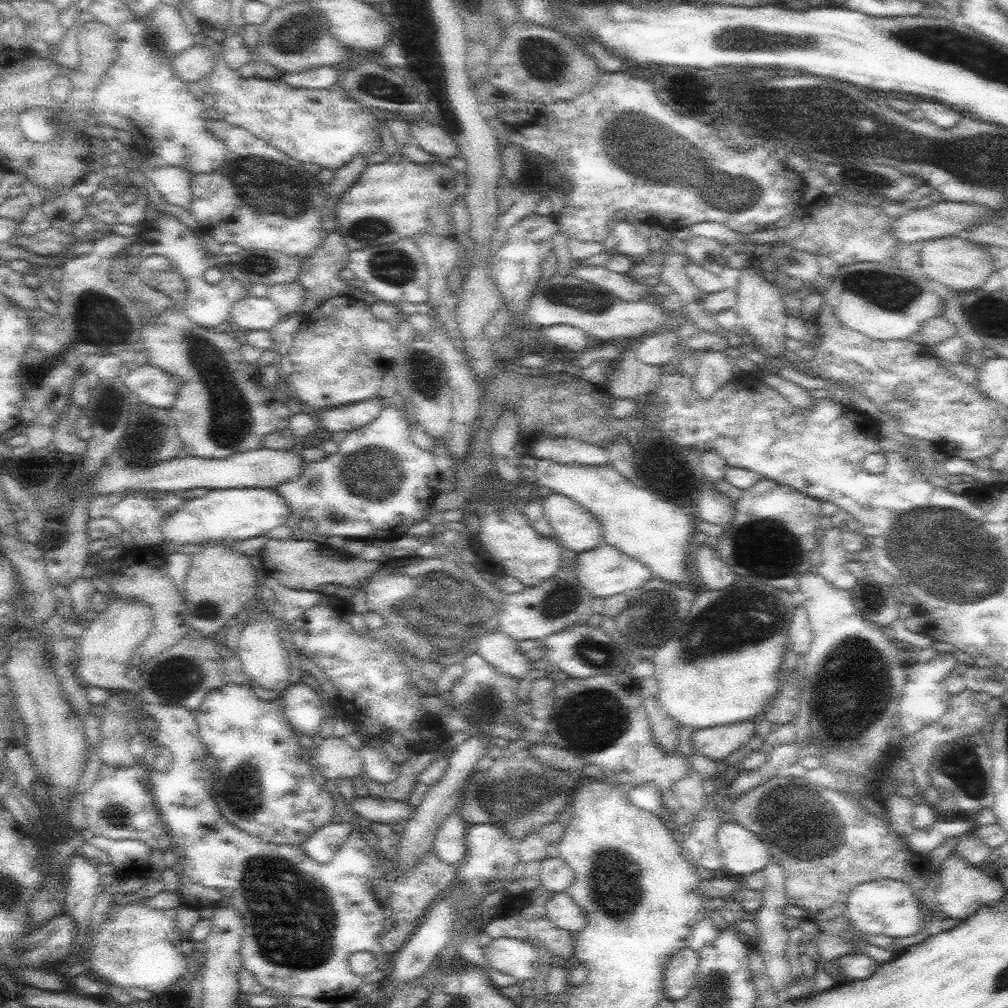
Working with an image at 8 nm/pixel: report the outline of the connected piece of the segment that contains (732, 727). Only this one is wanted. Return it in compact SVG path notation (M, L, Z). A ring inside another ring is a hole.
M748 719L696 730L691 739L694 750L712 757L715 761L725 761L729 754L746 746L756 736L755 733L756 724L754 720Z

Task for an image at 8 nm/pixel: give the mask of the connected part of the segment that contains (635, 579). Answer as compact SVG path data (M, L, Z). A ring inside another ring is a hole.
M607 543L596 546L594 550L588 550L580 554L580 564L577 568L577 577L582 586L594 594L594 598L608 598L615 594L628 593L634 589L642 588L653 576L648 565L641 560L630 557L616 550Z

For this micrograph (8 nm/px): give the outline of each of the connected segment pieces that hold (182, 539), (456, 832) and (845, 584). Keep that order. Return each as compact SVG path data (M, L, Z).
M270 488L209 489L206 496L190 500L176 512L169 513L161 529L164 541L176 546L196 545L200 542L232 540L241 542L263 536L266 532L286 525L291 516L288 501L276 490Z
M458 808L454 809L435 836L433 849L437 857L451 865L460 866L467 855L466 824Z
M831 526L820 534L819 549L822 552L822 564L815 571L836 588L852 591L859 575L852 575L846 567L849 558L842 544L840 528Z

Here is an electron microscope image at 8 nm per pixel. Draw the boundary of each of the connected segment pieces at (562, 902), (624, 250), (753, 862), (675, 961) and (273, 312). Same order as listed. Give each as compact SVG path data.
M568 890L556 893L548 900L546 916L556 923L556 926L571 933L580 932L586 926L586 912L574 902Z
M630 219L613 221L610 232L619 240L614 253L625 254L636 260L642 260L648 257L651 251L648 249L648 237L640 235L635 224L636 222Z
M728 817L717 830L723 858L723 871L748 877L754 871L763 870L771 859L769 846L748 827Z
M690 947L672 954L664 971L665 996L676 1001L684 998L694 986L699 966L700 956Z
M247 294L234 305L230 321L242 330L243 334L251 330L270 330L283 319L278 305L273 300Z

